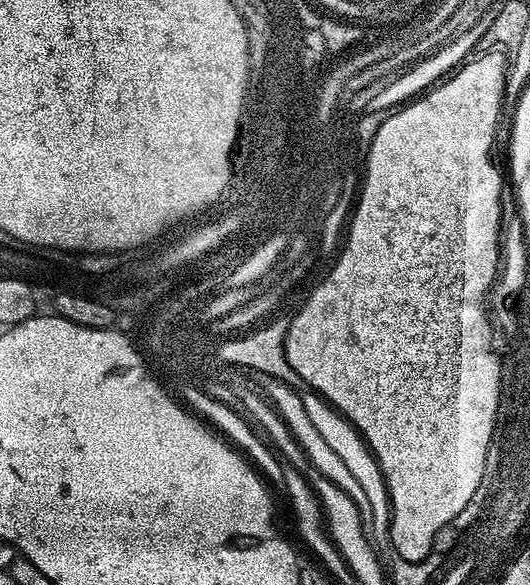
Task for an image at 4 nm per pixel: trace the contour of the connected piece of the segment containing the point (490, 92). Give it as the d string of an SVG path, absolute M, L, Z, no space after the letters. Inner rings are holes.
M498 51L474 55L448 79L438 83L435 95L429 96L425 104L417 104L417 108L409 108L409 112L402 110L397 120L388 120L379 126L367 153L371 158L367 169L369 184L359 193L355 246L343 255L340 266L335 266L333 280L327 281L325 288L320 288L317 296L309 300L309 308L301 312L301 320L293 324L293 336L289 336L289 356L293 356L293 364L297 364L301 376L309 376L322 393L348 412L356 421L358 430L367 434L368 441L372 441L373 448L376 448L375 454L384 465L389 487L390 542L397 554L413 565L428 558L435 548L433 539L439 534L441 536L451 518L471 502L472 494L483 478L484 460L500 405L501 361L490 344L489 324L479 318L477 308L479 290L485 288L487 274L493 273L493 259L499 256L497 239L501 236L501 172L489 157L489 151L495 148L495 118L500 112L501 100L507 95L507 56L504 51Z

